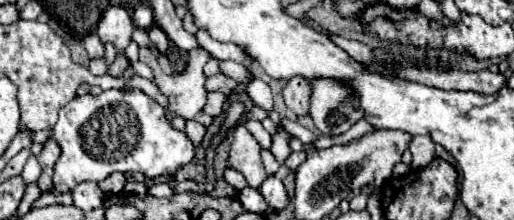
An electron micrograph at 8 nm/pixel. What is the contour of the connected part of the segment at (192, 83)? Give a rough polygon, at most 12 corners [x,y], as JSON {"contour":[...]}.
{"contour":[[148,47],[140,61],[168,95],[174,113],[194,119],[206,97],[202,71],[210,53],[188,53],[182,75],[166,75]]}

